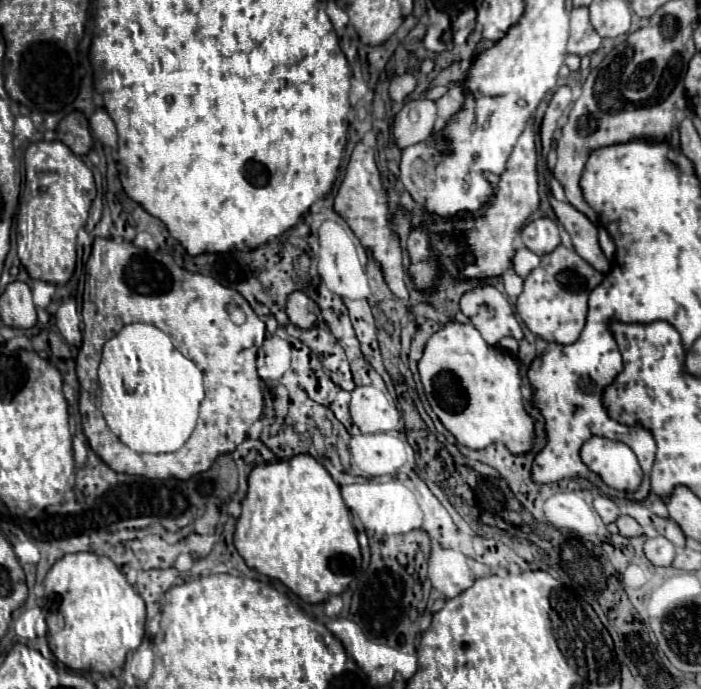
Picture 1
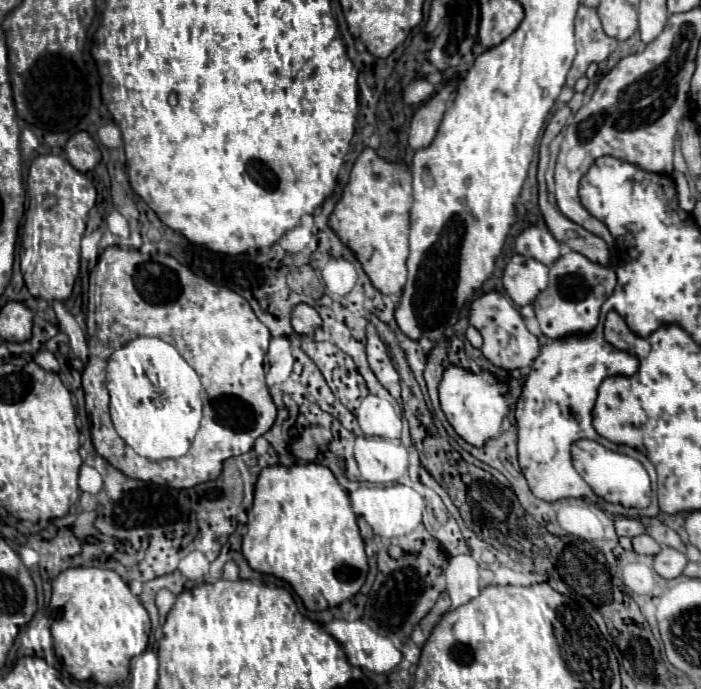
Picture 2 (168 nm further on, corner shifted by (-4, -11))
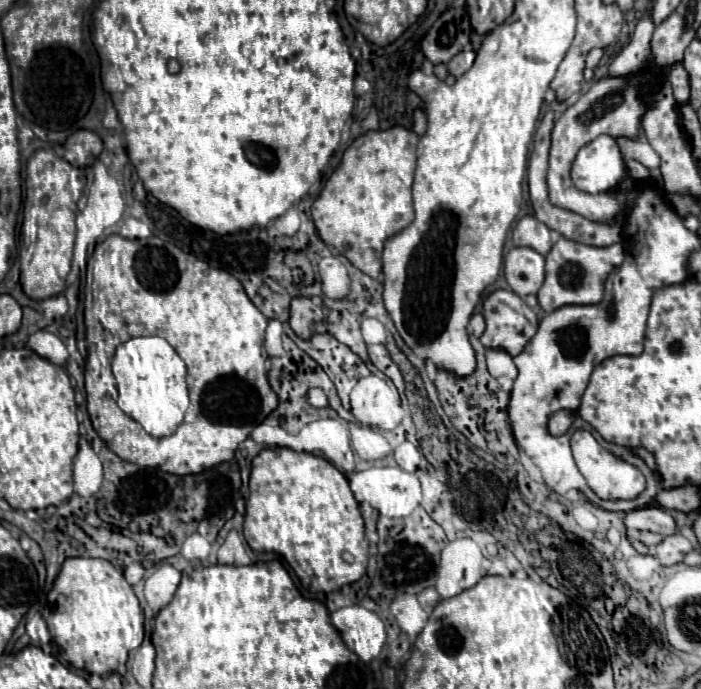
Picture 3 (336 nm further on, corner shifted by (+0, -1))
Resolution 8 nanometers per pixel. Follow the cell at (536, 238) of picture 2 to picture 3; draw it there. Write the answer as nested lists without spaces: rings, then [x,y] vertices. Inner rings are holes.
[[[524,216],[518,220],[512,232],[512,242],[514,246],[528,246],[528,248],[534,248],[538,254],[546,256],[552,248],[550,228],[538,222],[534,216]]]

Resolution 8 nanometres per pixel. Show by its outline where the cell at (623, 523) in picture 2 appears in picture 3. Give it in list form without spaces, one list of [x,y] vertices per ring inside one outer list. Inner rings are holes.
[[[646,506],[640,510],[632,510],[626,514],[624,524],[630,530],[648,530],[648,532],[658,532],[662,536],[676,534],[676,522],[674,518],[658,506]]]

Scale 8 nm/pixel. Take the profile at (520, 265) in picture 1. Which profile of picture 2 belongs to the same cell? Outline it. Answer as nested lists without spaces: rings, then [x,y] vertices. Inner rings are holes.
[[[514,254],[510,258],[510,262],[506,264],[502,282],[504,282],[508,296],[518,306],[524,306],[524,304],[532,302],[538,296],[538,292],[542,292],[546,288],[548,268],[534,258]]]

